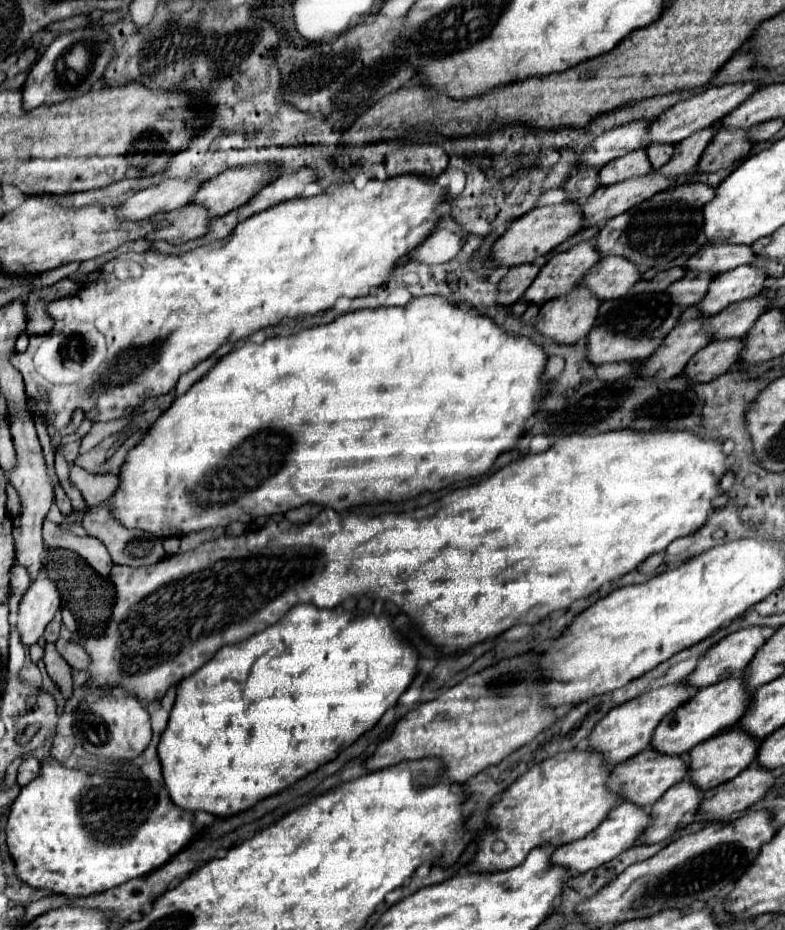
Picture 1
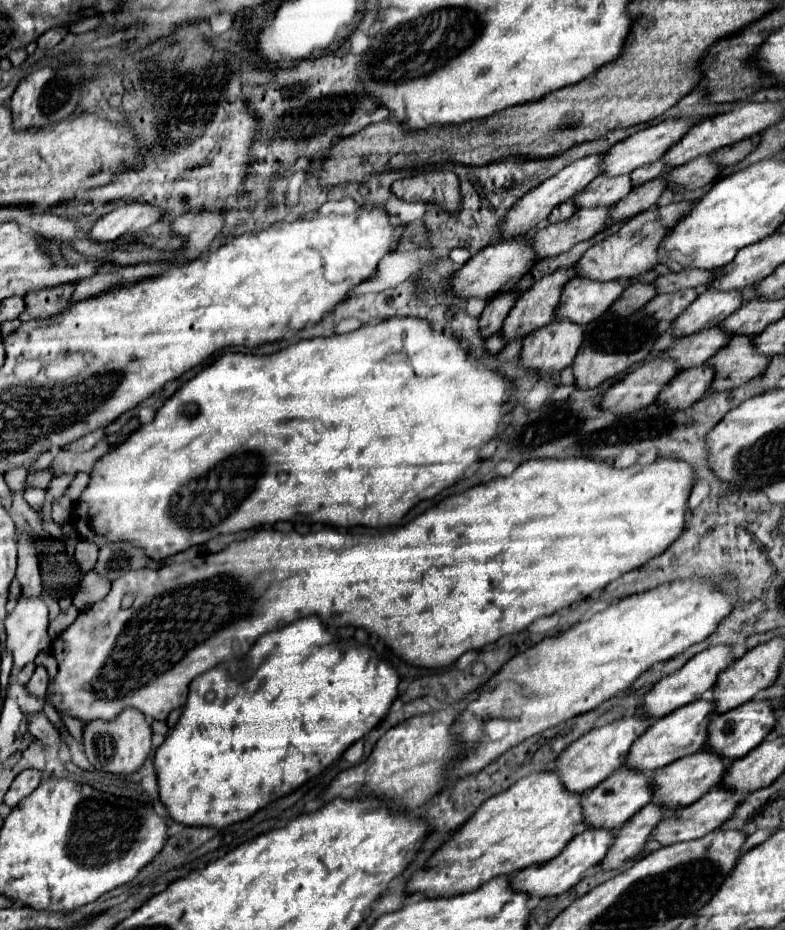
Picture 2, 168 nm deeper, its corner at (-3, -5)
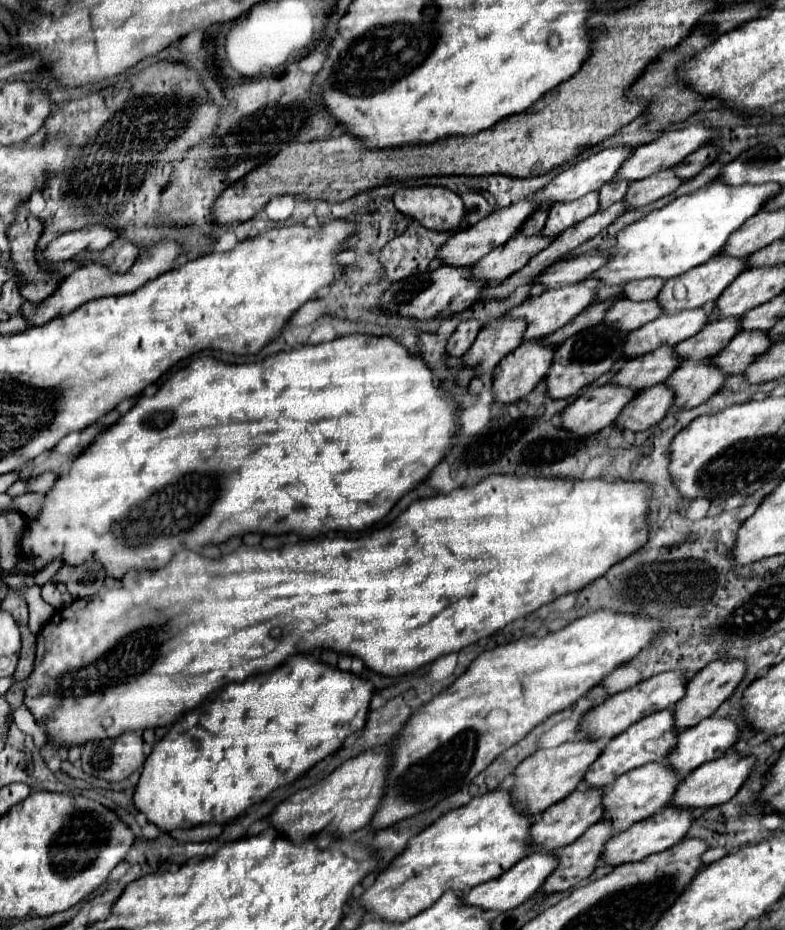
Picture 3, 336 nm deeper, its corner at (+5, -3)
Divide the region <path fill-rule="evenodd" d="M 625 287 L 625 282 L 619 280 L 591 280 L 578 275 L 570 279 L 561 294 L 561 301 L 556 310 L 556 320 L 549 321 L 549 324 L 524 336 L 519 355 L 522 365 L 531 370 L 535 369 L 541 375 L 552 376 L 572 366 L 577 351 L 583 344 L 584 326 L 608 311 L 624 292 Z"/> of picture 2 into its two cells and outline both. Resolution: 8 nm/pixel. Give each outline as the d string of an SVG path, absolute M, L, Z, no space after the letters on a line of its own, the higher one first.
M576 275L563 289L556 319L568 319L584 327L608 311L625 287L625 282L619 280L591 280Z
M556 319L524 336L519 357L522 365L528 369L535 369L541 375L555 376L564 368L572 366L583 340L583 325L575 324L568 319Z

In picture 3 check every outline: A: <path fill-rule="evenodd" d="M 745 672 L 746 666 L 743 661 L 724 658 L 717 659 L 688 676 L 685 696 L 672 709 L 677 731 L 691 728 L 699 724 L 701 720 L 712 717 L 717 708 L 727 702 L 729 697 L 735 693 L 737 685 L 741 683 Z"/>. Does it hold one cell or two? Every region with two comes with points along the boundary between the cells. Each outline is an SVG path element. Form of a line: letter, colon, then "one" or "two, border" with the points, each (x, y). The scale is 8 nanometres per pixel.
A: one

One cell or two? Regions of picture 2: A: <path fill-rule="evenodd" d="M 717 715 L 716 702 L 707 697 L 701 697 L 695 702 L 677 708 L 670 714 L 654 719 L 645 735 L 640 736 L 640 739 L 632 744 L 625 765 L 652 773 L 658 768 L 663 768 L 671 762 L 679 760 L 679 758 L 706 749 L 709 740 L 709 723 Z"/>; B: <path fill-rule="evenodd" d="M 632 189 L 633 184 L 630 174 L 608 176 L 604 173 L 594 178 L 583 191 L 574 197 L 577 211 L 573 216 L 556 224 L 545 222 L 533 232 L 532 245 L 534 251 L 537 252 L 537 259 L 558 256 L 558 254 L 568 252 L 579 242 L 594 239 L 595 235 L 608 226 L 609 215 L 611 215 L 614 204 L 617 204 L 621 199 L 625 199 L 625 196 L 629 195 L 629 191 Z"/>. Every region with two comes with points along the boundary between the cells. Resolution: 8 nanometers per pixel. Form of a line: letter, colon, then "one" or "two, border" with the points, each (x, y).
A: one
B: two, border (612, 206), (601, 204), (591, 207), (579, 207), (577, 209)

